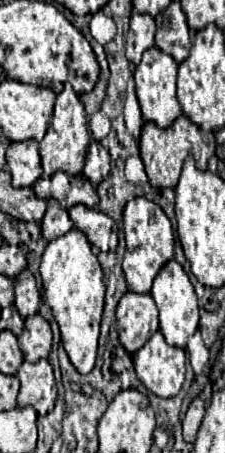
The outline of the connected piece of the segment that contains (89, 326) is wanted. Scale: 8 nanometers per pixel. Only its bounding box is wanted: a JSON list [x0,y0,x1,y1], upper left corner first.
[41,229,105,373]

